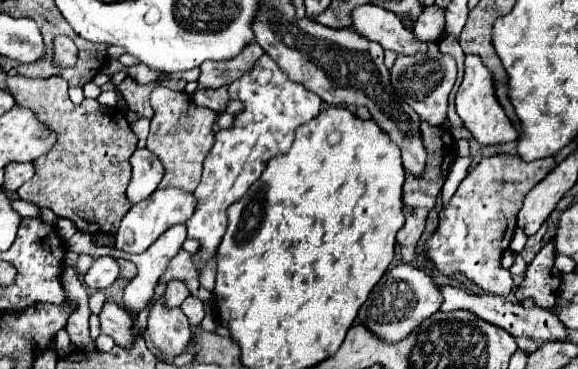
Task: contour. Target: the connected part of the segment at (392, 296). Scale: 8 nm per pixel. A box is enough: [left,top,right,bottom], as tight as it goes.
[359,263,443,341]

